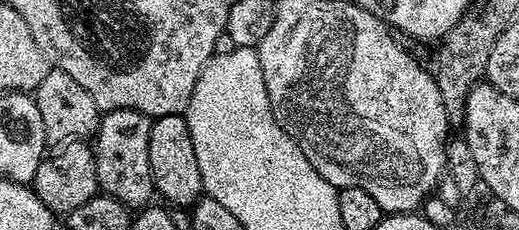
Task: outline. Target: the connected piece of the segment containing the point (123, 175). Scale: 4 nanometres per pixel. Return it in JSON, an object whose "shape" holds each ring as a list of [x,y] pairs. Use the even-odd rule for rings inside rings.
{"shape":[[[118,108],[101,117],[94,135],[96,185],[103,193],[129,208],[143,208],[153,201],[154,187],[150,172],[150,128],[153,119],[147,114]]]}

